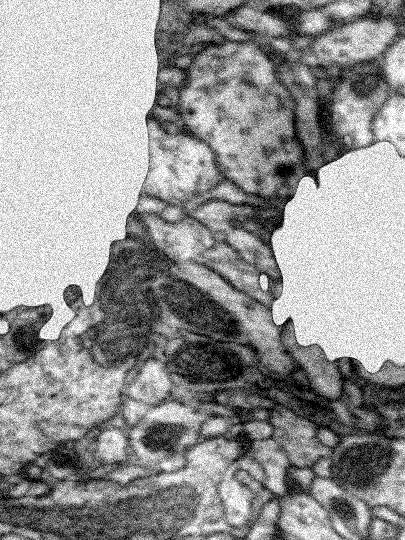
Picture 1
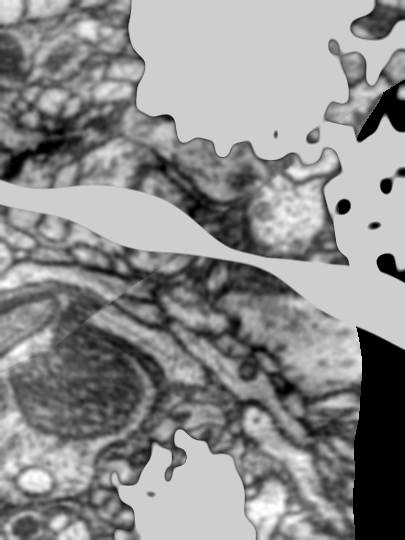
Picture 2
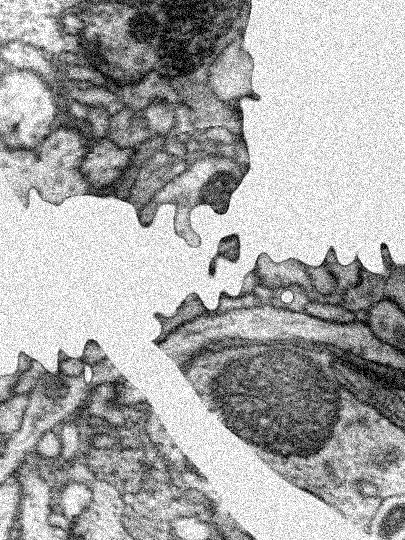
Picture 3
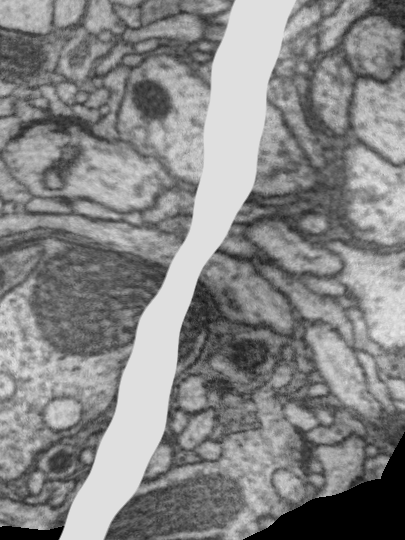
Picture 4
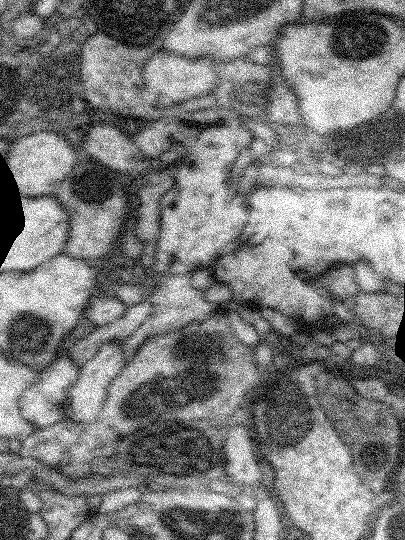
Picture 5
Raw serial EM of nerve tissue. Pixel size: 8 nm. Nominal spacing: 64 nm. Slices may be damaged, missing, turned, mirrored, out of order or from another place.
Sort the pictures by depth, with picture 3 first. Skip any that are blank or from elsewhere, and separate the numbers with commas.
3, 2, 4, 1, 5

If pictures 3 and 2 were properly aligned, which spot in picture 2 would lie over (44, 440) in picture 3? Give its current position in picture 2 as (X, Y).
(259, 419)

